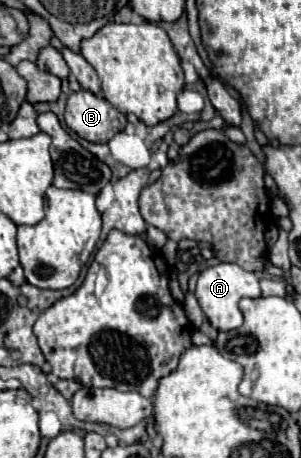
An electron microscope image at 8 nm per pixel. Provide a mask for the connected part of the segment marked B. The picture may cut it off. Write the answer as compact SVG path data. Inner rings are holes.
M85 89L69 93L65 107L65 123L81 139L91 143L107 143L127 125L123 113L115 111L101 95Z

